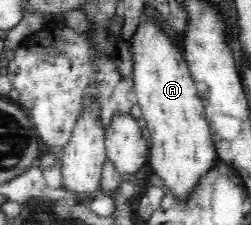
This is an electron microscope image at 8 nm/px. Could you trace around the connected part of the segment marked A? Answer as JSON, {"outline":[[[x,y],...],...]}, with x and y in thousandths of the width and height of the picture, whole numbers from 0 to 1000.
{"outline":[[[558,84],[550,142],[514,187],[546,462],[598,582],[586,747],[606,804],[669,849],[713,916],[741,916],[805,791],[876,720],[805,440],[717,218],[637,151],[618,107]]]}

